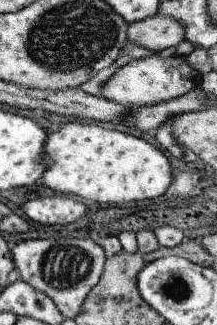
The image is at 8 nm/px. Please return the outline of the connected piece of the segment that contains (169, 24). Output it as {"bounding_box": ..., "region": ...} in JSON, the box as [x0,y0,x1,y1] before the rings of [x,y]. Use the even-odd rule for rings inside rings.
{"bounding_box":[127,16,184,54],"region":[[[151,16],[128,25],[127,40],[147,48],[153,54],[177,47],[184,39],[184,25],[172,17]]]}

